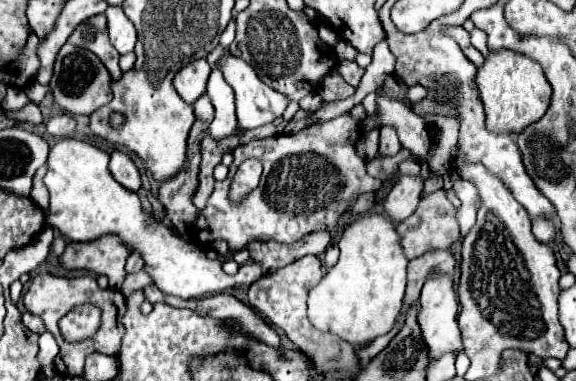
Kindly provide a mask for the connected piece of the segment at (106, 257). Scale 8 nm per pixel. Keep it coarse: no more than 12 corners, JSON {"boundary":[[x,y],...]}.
{"boundary":[[117,234],[69,242],[67,270],[83,268],[121,290],[127,244]]}

